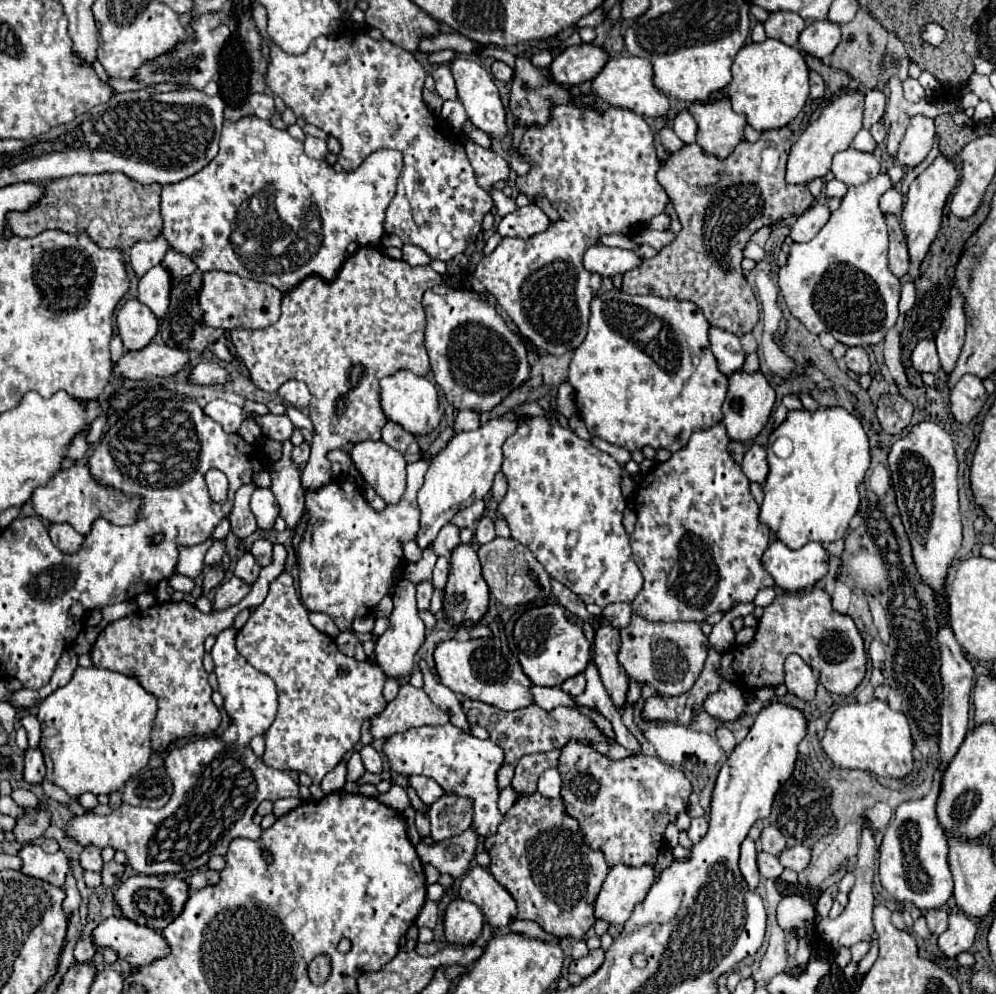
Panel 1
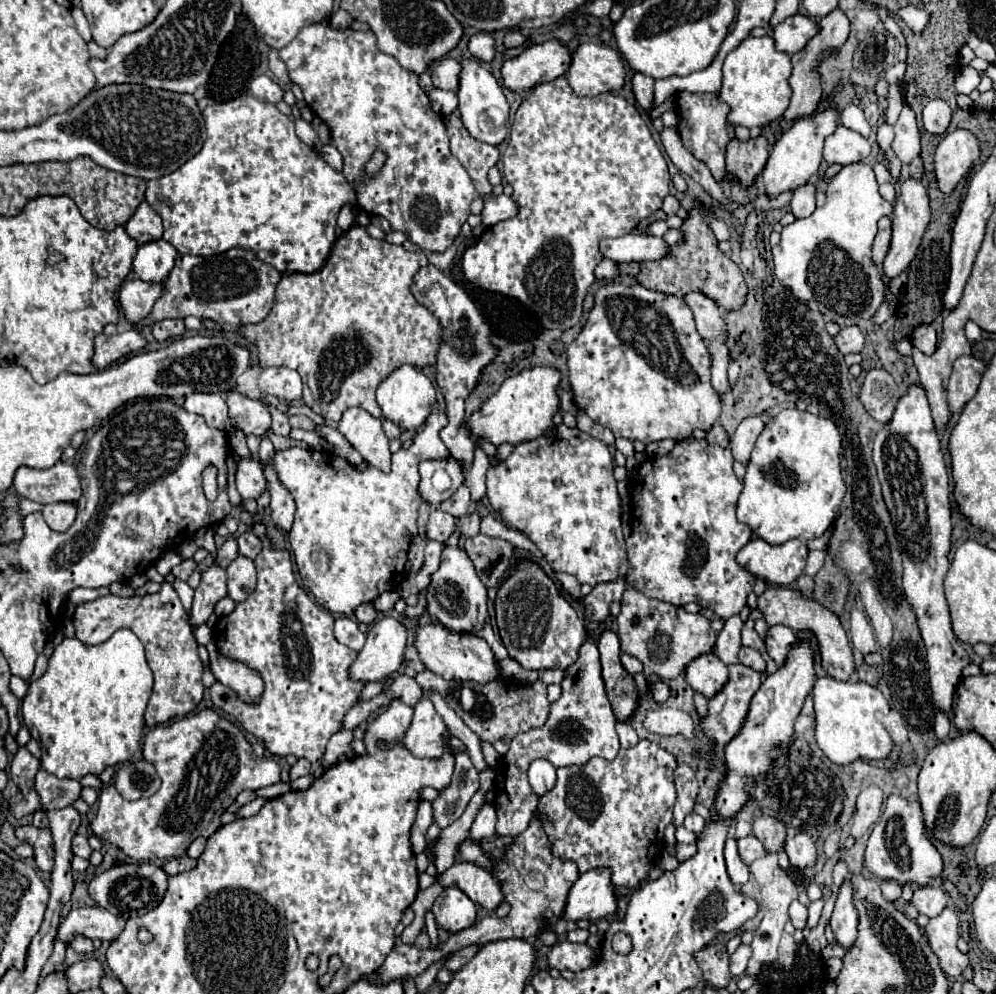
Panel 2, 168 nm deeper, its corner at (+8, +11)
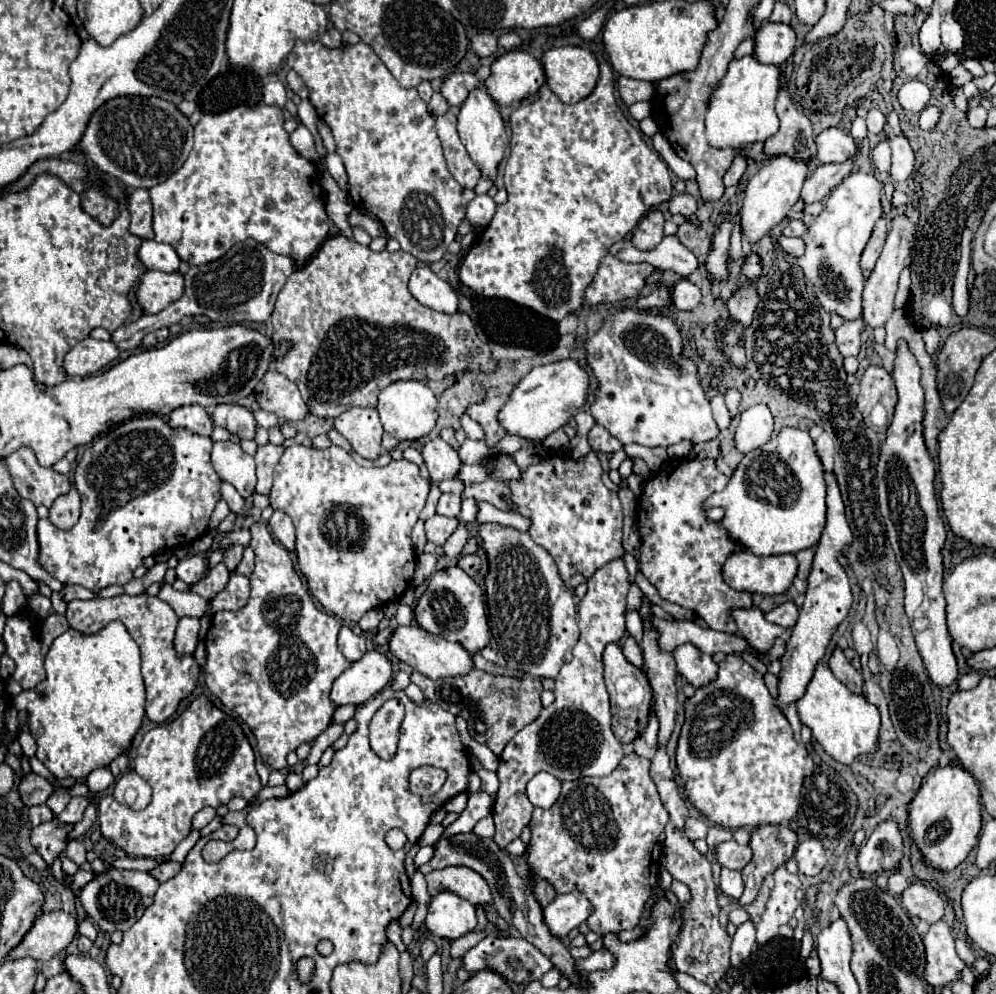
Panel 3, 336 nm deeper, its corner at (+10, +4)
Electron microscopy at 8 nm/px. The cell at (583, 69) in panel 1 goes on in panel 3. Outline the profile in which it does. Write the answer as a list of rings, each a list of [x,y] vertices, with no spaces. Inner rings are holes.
[[[510,50],[492,62],[492,74],[484,88],[498,106],[512,106],[532,98],[544,82],[546,76],[538,58],[522,50]]]

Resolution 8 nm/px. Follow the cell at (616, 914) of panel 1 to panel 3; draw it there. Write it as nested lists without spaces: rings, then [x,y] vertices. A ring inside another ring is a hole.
[[[570,892],[570,894],[560,894],[554,898],[554,902],[546,904],[542,908],[544,922],[554,938],[564,938],[572,928],[578,928],[590,912],[588,900],[580,896],[580,892]]]

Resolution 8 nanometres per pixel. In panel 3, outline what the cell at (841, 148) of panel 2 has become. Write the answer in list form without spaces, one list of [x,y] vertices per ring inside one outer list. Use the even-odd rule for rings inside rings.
[[[826,128],[816,136],[818,160],[828,162],[844,162],[856,154],[856,142],[852,136],[842,132],[840,128]]]

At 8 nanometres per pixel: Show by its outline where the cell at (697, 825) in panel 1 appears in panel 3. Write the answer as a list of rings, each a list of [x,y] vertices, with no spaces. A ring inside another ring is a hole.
[[[690,818],[686,822],[686,836],[690,840],[698,840],[698,838],[706,838],[708,832],[708,824],[702,818]]]

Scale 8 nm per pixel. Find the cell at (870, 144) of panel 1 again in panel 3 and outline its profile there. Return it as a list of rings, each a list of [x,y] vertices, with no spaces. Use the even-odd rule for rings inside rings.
[[[856,118],[856,120],[852,122],[850,134],[852,134],[852,138],[854,138],[856,142],[862,142],[862,140],[866,138],[866,134],[868,134],[868,130],[866,130],[866,120],[864,120],[864,118]]]

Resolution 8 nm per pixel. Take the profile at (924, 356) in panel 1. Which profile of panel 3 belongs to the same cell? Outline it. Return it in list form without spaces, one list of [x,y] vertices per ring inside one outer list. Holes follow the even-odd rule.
[[[926,328],[922,330],[922,338],[924,338],[924,344],[926,344],[926,350],[928,354],[934,354],[940,346],[940,334],[936,328]]]

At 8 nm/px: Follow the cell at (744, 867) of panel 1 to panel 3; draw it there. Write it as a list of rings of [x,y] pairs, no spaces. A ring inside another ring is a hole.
[[[722,868],[722,874],[720,874],[720,888],[726,896],[738,900],[742,896],[742,890],[744,890],[744,882],[742,882],[742,874],[738,870],[728,870],[728,868]]]

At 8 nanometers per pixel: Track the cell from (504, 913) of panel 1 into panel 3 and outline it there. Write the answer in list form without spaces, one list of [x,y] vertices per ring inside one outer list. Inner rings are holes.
[[[448,866],[436,872],[426,874],[428,892],[430,896],[436,896],[440,890],[450,890],[462,898],[466,898],[470,904],[490,904],[492,894],[486,884],[486,880],[466,866]]]

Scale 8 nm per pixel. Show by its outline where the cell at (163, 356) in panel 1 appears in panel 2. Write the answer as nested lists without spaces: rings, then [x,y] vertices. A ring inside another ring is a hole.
[[[136,329],[118,333],[112,337],[98,335],[96,343],[94,343],[94,365],[98,369],[106,369],[112,363],[116,363],[128,355],[140,353],[144,347],[146,347],[146,339]]]

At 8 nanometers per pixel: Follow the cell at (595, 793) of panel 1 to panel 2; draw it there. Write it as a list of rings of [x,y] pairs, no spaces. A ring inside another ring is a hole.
[[[642,739],[638,745],[620,749],[616,765],[602,757],[592,757],[584,765],[558,767],[558,781],[550,793],[540,797],[538,809],[544,813],[544,829],[552,841],[552,853],[560,859],[570,859],[578,865],[580,873],[596,867],[610,867],[612,883],[618,895],[628,895],[646,879],[650,867],[658,861],[664,849],[664,829],[672,821],[672,807],[676,803],[674,771],[678,763],[672,753],[656,743]]]

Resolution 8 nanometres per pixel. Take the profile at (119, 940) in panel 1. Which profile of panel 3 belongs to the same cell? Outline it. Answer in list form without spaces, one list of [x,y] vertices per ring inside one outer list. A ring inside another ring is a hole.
[[[40,912],[26,932],[22,942],[8,954],[8,960],[18,958],[34,958],[38,962],[46,962],[58,952],[62,952],[78,932],[78,922],[68,912]]]

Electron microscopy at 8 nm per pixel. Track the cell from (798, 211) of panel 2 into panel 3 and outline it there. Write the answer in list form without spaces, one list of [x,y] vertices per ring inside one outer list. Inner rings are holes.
[[[854,158],[846,160],[846,162],[840,162],[840,164],[820,164],[814,174],[810,174],[802,186],[802,200],[806,204],[810,202],[816,202],[816,200],[822,200],[824,196],[830,194],[832,188],[836,188],[842,178],[846,178],[852,168],[854,168]]]

